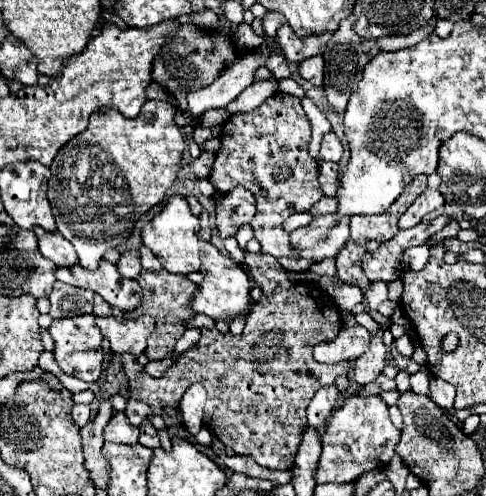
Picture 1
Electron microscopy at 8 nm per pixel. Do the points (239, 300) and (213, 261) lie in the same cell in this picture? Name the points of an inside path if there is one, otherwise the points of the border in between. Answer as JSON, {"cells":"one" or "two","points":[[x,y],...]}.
{"cells":"one","points":[[242,296],[237,281],[228,273]]}

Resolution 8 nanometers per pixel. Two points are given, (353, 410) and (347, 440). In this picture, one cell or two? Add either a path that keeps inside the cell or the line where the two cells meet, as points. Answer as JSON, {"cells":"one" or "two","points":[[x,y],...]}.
{"cells":"one","points":[[346,425]]}

